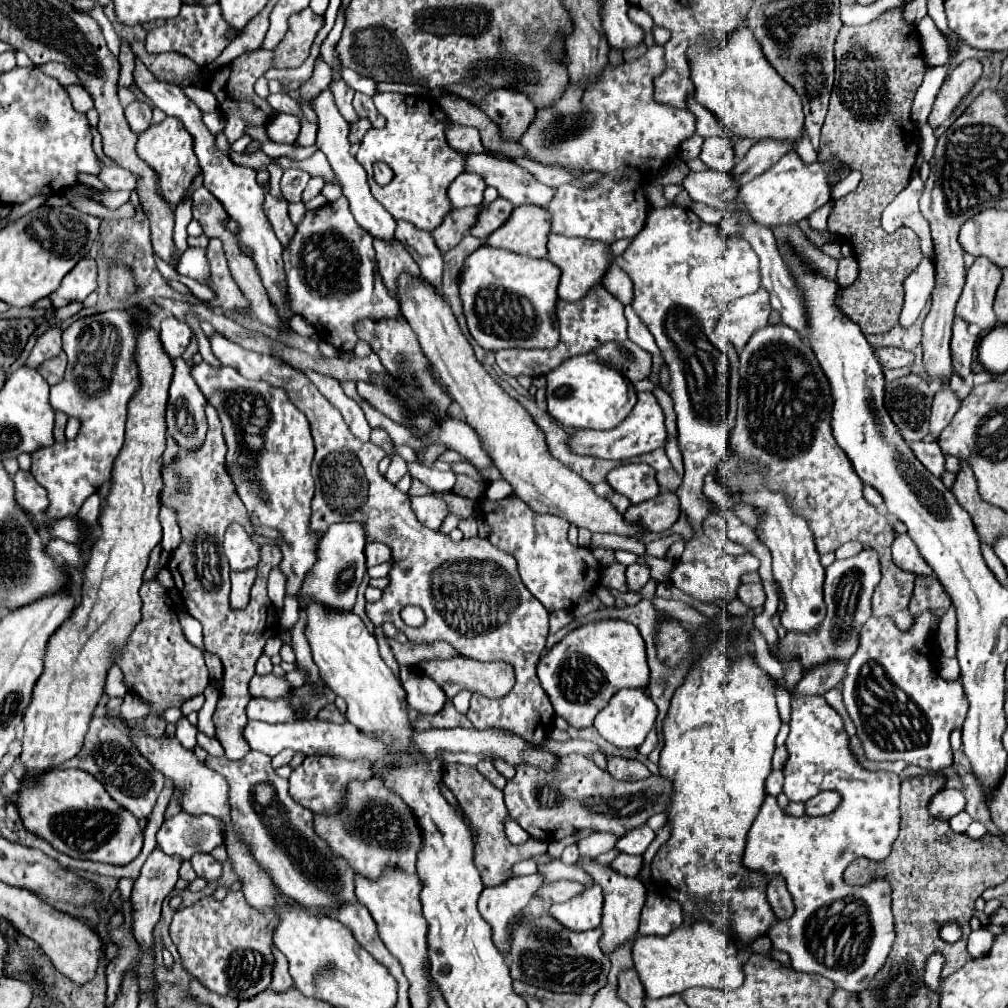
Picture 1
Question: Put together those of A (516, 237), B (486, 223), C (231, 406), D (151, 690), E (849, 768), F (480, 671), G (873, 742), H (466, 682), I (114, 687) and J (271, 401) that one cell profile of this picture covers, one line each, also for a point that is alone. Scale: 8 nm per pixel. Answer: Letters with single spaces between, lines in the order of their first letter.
A
B
C J
D
E
F H
G
I

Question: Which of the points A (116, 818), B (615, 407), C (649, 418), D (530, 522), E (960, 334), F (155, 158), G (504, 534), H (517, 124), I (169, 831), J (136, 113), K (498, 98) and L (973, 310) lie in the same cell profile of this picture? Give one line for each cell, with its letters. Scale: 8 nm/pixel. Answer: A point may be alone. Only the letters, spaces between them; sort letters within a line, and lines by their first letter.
A
B
C
D G
E
F
H K
I
J
L

